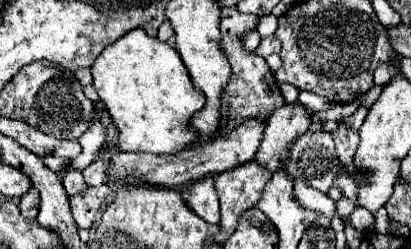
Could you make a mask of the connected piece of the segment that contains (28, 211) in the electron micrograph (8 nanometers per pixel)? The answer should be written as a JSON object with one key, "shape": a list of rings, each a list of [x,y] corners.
{"shape":[[[31,188],[31,192],[27,192],[27,196],[21,198],[19,208],[21,208],[21,214],[25,218],[35,218],[35,210],[39,208],[39,198],[35,194],[35,188]]]}

